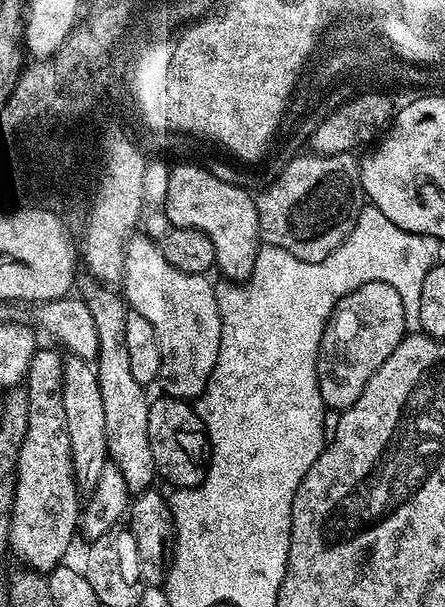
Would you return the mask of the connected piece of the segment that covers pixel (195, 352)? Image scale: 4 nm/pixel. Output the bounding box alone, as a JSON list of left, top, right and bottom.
[121,235,222,401]

